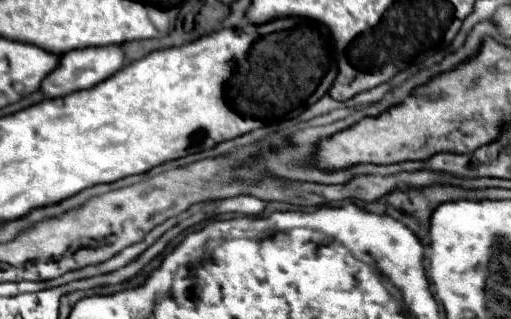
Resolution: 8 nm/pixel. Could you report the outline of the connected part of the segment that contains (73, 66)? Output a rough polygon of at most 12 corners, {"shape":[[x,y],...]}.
{"shape":[[119,46],[71,50],[39,86],[43,98],[93,88],[125,66]]}

